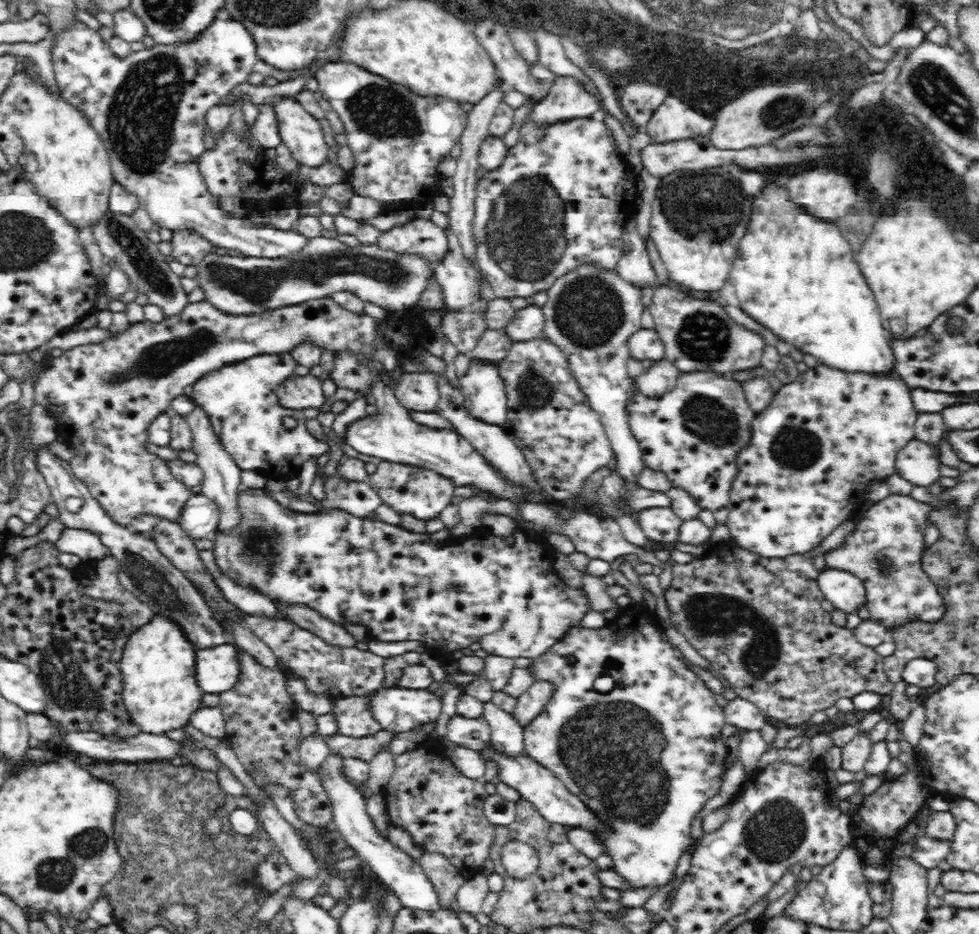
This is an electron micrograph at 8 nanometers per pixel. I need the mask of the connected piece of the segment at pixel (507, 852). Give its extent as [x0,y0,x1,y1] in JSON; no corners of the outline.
[501,841,539,879]

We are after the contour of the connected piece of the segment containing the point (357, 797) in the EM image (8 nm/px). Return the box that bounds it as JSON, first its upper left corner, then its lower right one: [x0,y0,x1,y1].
[322,753,442,910]

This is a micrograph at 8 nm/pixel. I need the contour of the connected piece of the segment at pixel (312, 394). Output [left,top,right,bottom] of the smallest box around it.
[277,373,327,409]

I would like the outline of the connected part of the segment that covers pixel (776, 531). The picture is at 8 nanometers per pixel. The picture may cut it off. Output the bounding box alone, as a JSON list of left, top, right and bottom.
[727,362,917,558]

